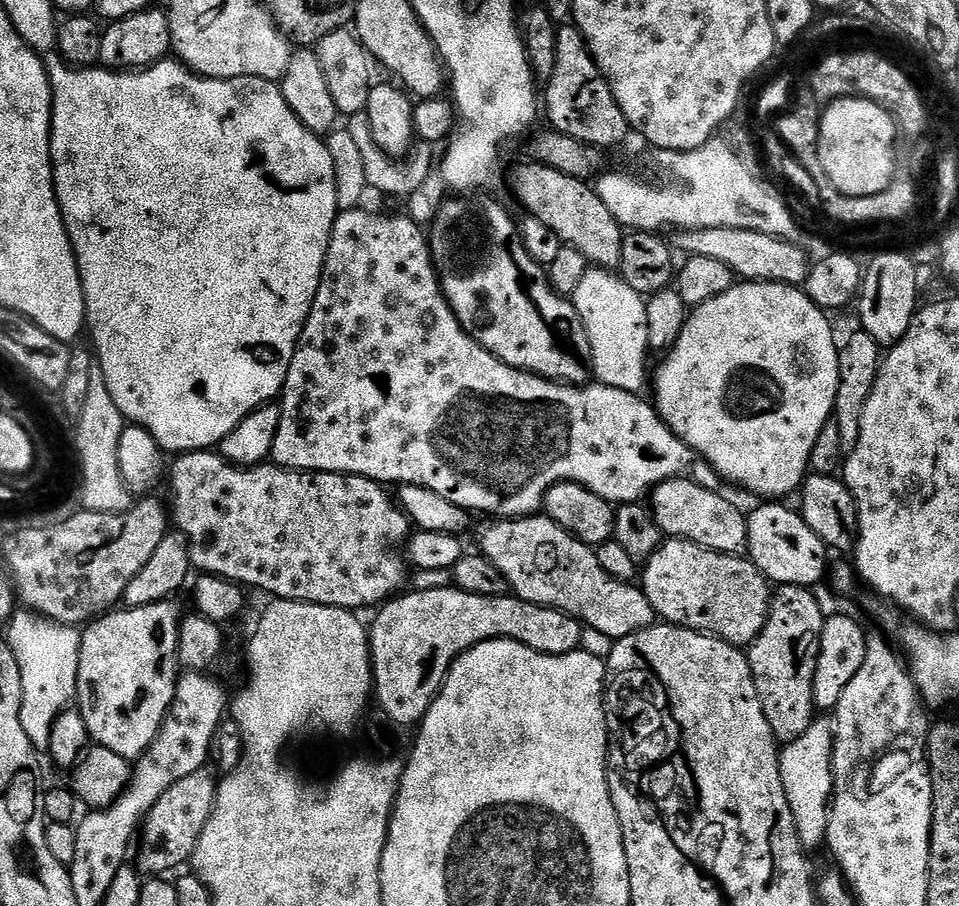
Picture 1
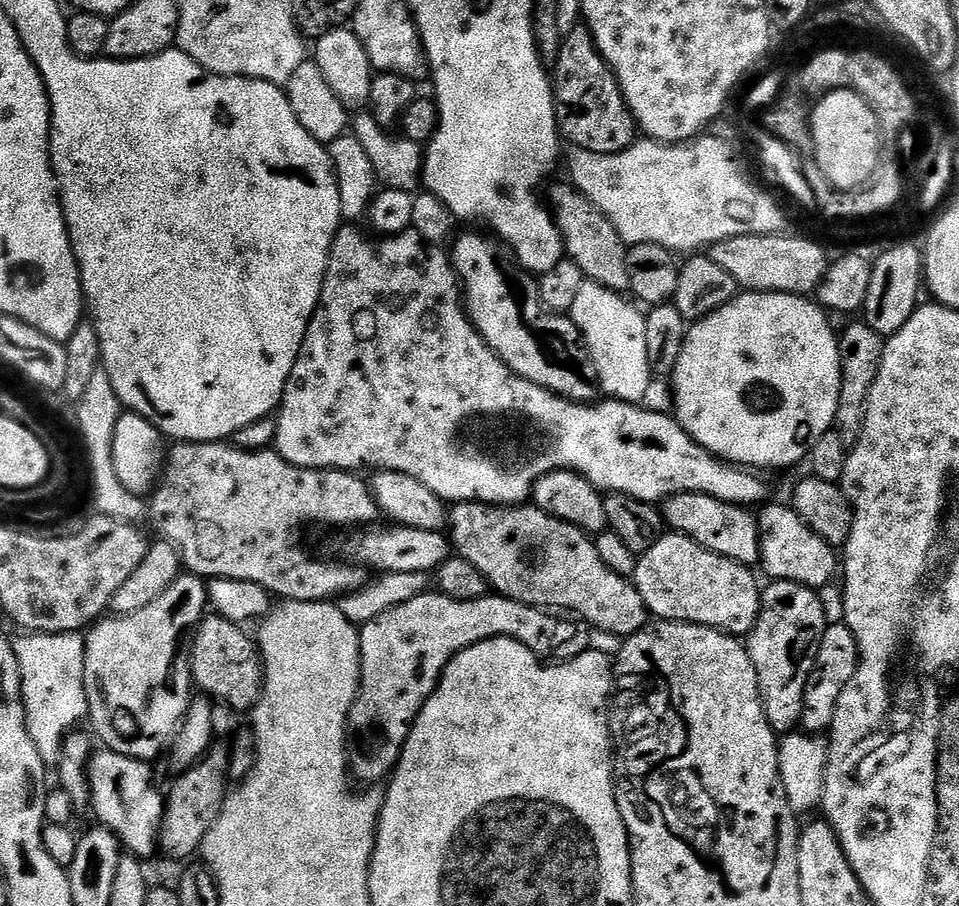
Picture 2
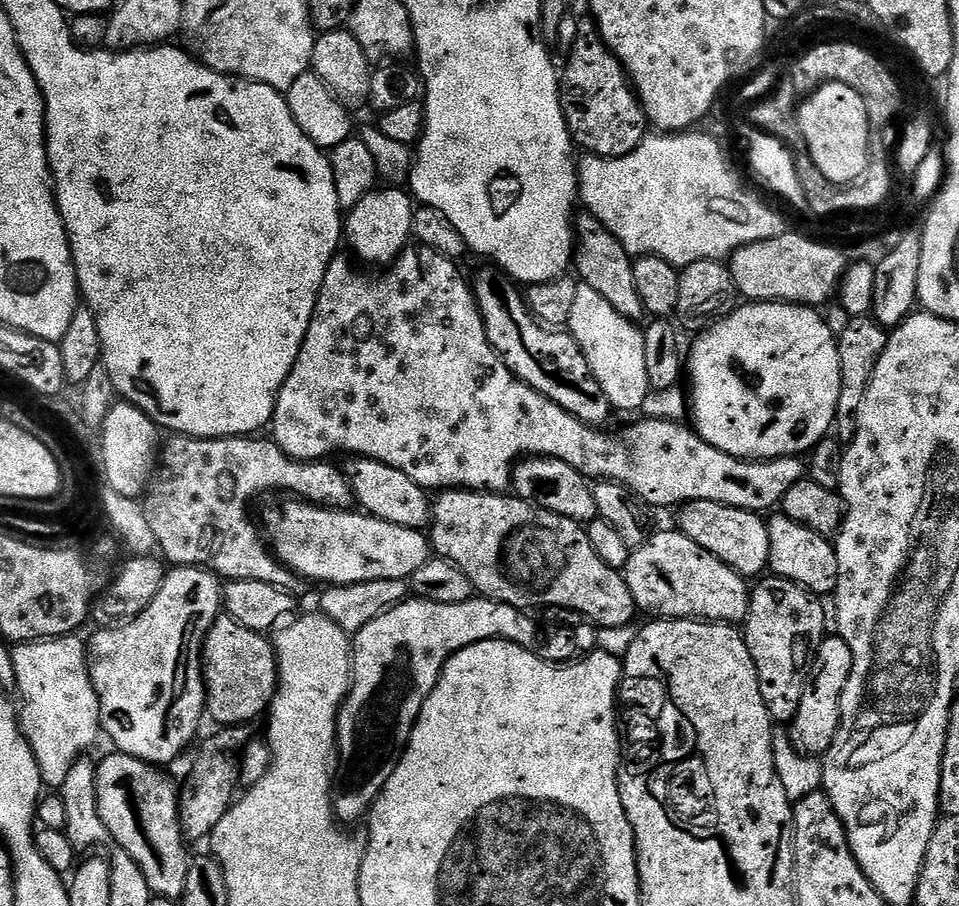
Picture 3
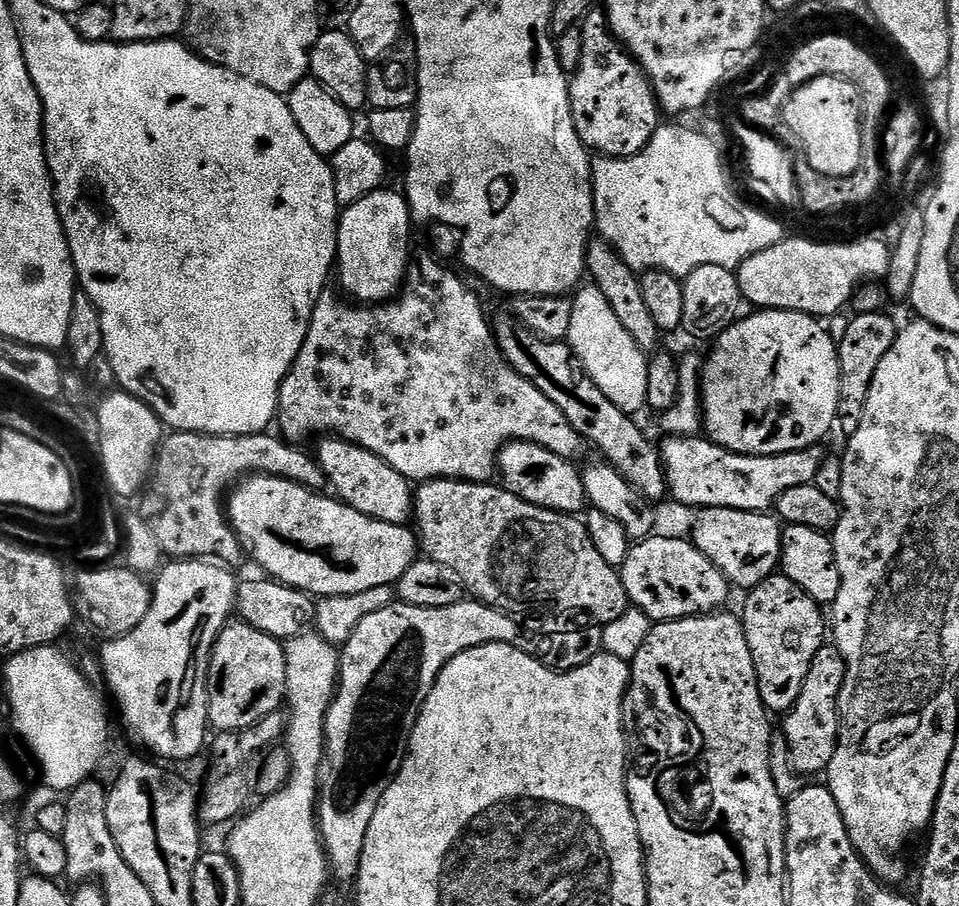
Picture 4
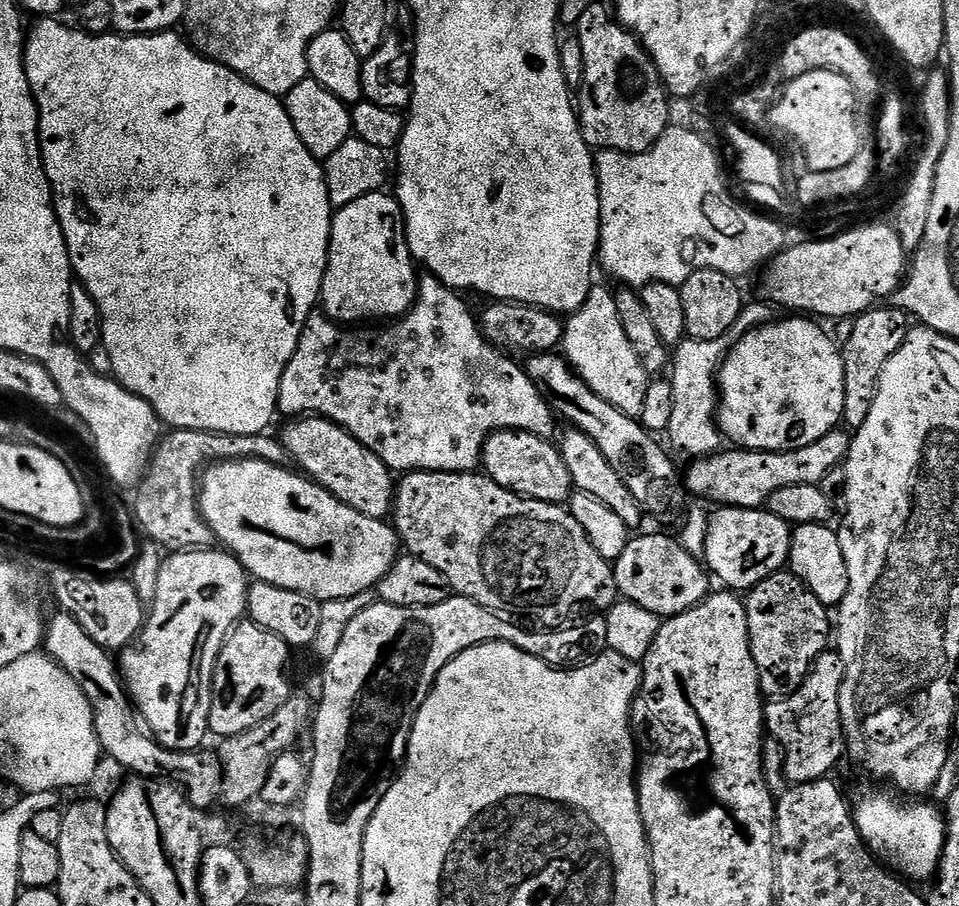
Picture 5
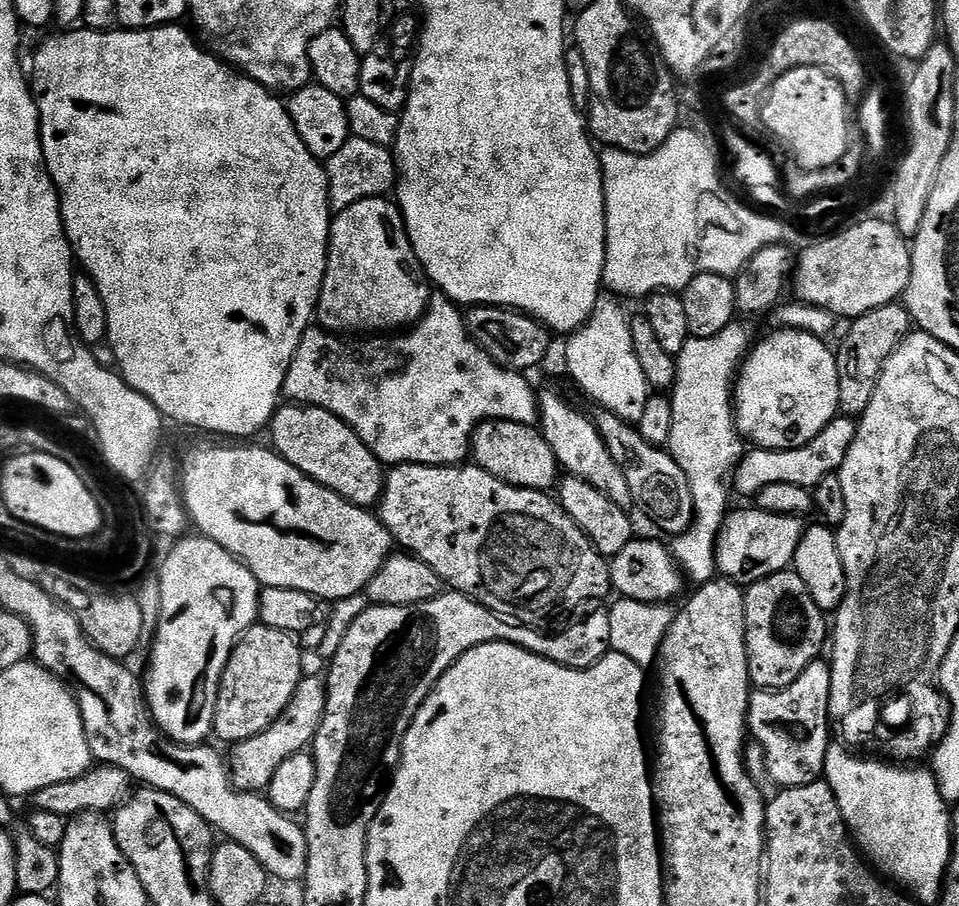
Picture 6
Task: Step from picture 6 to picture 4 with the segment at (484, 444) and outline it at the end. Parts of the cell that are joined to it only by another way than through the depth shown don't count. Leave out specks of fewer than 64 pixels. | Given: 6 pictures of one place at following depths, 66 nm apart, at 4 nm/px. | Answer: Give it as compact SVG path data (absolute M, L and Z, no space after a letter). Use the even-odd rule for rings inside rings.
M509 440L500 449L498 480L507 492L534 506L542 506L551 512L562 512L566 516L576 516L580 511L585 511L588 499L584 473L572 464L575 463L569 457L554 454L540 444L532 444L528 440Z

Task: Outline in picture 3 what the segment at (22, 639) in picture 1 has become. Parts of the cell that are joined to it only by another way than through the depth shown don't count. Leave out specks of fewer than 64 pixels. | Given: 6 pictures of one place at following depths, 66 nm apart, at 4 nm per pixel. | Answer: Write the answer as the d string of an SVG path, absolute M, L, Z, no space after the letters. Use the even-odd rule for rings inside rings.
M79 635L71 636L55 636L52 640L29 640L23 644L17 644L11 649L12 665L16 671L16 691L18 693L18 719L20 721L20 731L24 737L28 739L28 744L32 748L32 753L36 755L36 761L40 767L44 778L45 785L49 789L59 790L62 782L66 782L66 774L70 774L70 766L74 766L74 762L79 756L91 753L92 747L96 744L96 739L101 739L102 729L100 727L100 703L98 696L92 685L92 680L88 677L88 658L86 655L85 641L80 641Z

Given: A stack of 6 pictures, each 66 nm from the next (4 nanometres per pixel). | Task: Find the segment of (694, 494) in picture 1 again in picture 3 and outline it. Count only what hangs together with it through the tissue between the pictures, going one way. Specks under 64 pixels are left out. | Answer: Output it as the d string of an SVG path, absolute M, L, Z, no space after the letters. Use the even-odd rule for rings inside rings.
M691 500L689 504L681 504L679 531L689 536L702 550L710 550L726 566L730 566L737 574L745 578L760 578L765 575L770 558L770 534L763 515L747 512L734 506L722 506L718 502L702 502Z

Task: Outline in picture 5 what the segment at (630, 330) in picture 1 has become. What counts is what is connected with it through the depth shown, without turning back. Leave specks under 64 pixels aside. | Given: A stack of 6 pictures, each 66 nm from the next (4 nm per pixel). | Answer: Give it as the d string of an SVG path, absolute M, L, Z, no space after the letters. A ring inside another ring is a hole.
M592 287L586 302L567 317L562 352L572 365L572 371L584 379L586 386L590 386L598 398L606 398L606 402L622 410L622 414L639 417L650 373L642 370L638 354L634 354L630 341L626 339L626 330L622 330L622 318L618 318L613 289Z

